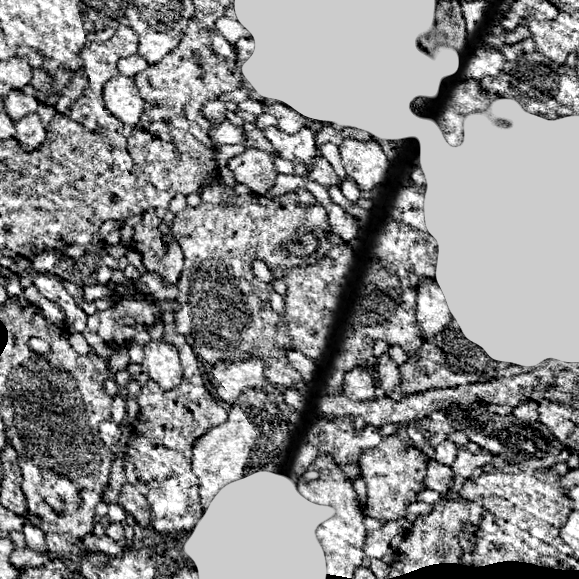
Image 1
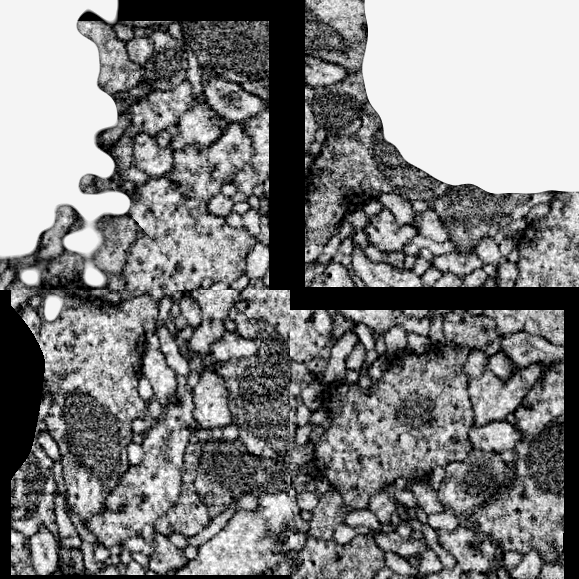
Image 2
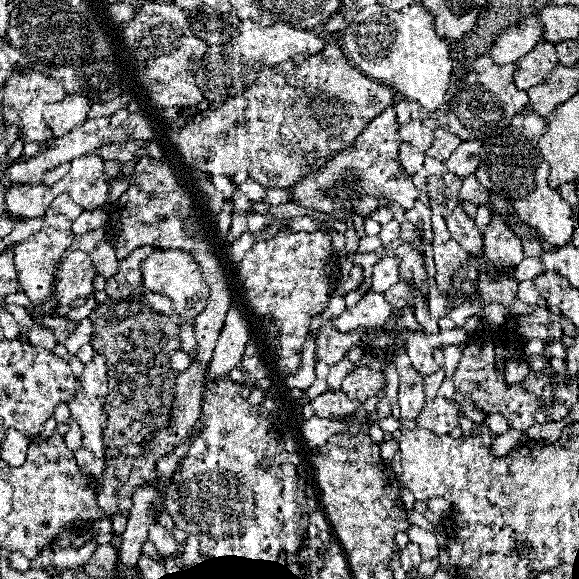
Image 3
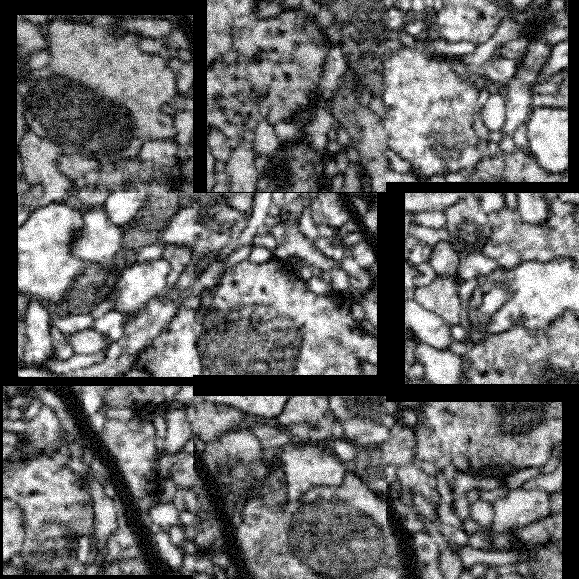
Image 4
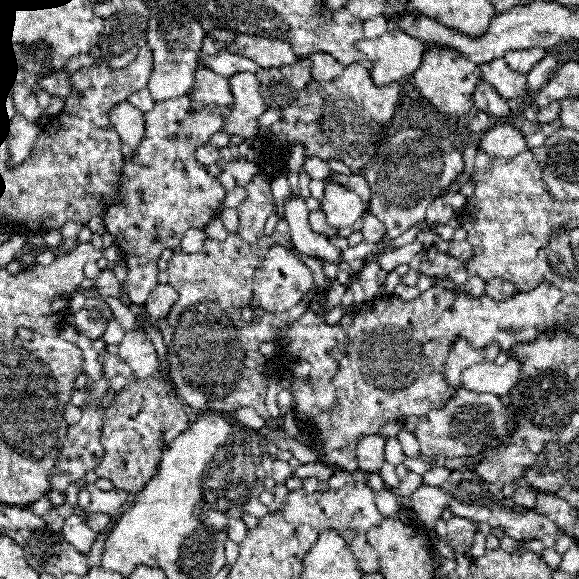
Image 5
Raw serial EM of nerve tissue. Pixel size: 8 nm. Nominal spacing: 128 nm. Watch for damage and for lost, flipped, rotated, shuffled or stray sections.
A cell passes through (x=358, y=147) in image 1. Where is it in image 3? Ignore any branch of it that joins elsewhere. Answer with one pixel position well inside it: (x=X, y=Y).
(x=153, y=212)

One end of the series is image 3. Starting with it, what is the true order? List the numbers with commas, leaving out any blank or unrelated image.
3, 4, 2, 5, 1

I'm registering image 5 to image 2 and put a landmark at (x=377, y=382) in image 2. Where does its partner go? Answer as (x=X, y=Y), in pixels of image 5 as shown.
(x=354, y=332)

